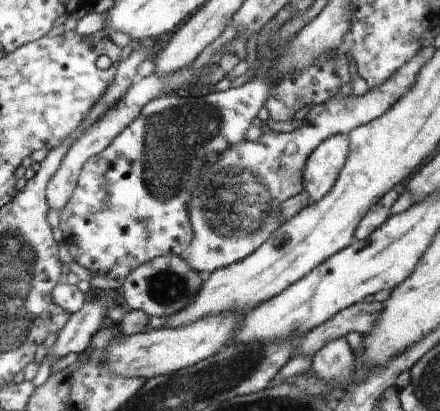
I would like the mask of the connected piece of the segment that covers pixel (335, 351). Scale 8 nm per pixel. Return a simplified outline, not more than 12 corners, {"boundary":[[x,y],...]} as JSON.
{"boundary":[[345,337],[324,344],[311,370],[341,388],[355,358]]}

